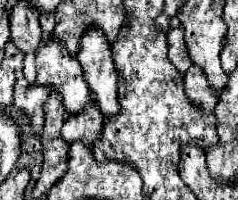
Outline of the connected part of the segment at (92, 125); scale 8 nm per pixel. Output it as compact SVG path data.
M92 102L82 116L70 116L64 126L62 126L62 140L72 144L72 142L82 142L88 148L94 148L96 142L102 140L102 126L104 126L104 116L98 112L98 106Z

